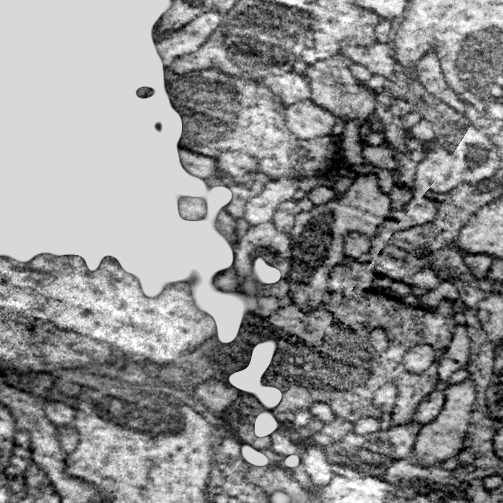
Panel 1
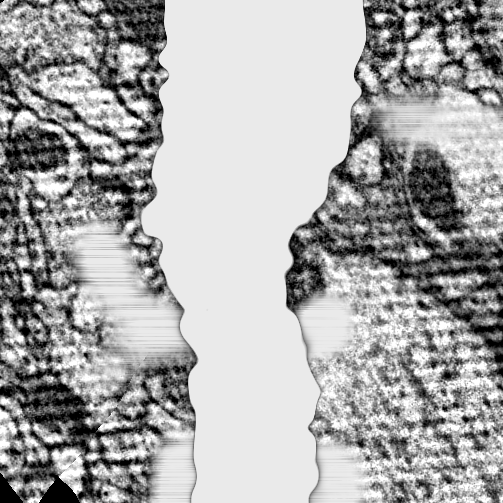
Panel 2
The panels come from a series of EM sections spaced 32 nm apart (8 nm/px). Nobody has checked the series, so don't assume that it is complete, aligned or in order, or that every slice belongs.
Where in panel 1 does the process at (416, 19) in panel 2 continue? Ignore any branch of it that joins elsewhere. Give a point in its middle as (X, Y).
(315, 461)

